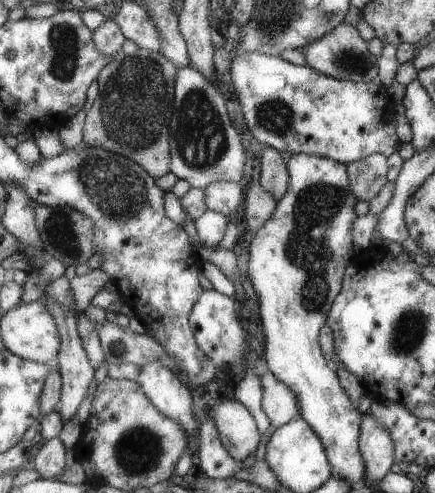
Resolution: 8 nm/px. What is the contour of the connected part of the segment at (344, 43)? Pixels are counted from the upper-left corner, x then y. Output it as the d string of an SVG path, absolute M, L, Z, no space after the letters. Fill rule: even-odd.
M340 23L331 28L321 38L300 48L305 64L324 76L352 82L369 82L378 73L378 56L372 56L366 48L366 42L359 36L355 26Z

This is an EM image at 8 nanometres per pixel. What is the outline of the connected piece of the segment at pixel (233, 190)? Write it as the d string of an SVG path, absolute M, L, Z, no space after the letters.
M211 182L204 189L206 210L231 217L244 198L242 189L235 182Z

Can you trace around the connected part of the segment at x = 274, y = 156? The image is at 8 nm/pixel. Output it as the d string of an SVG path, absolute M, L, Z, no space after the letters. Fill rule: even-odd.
M272 147L261 149L261 167L258 184L277 201L284 197L287 187L287 170L279 151Z

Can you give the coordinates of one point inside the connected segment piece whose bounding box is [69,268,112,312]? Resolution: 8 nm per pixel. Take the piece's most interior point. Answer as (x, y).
(85, 287)

